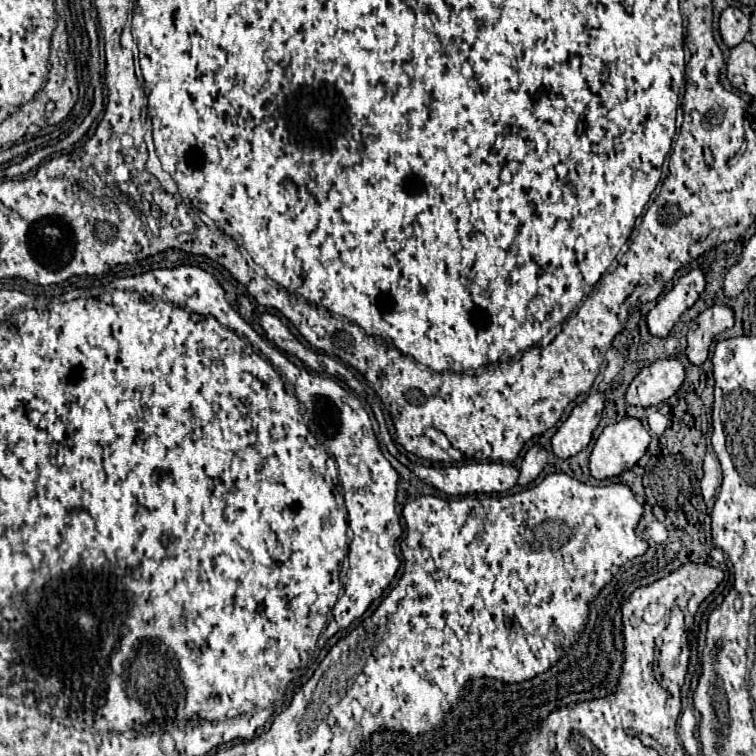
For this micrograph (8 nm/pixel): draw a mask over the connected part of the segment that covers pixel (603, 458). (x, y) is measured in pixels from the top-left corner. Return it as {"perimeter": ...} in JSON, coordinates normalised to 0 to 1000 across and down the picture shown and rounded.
{"perimeter":[[[829,552],[795,570],[779,602],[787,634],[808,634],[835,620],[856,597],[861,578],[845,554]]]}

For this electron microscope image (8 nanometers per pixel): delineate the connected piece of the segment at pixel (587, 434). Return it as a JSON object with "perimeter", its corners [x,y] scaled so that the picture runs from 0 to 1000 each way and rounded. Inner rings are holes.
{"perimeter":[[[782,520],[771,533],[758,538],[750,557],[737,567],[737,573],[729,581],[731,599],[739,607],[753,607],[779,589],[784,570],[792,562],[798,536],[798,520]]]}

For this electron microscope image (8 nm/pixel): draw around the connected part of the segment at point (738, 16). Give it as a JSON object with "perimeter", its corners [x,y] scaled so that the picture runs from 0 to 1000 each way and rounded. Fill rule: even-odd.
{"perimeter":[[[962,9],[962,12],[954,17],[951,38],[954,38],[956,57],[959,57],[962,62],[972,62],[972,60],[978,60],[978,57],[985,52],[985,46],[991,44],[991,25],[980,17],[980,12],[975,12],[975,9]]]}

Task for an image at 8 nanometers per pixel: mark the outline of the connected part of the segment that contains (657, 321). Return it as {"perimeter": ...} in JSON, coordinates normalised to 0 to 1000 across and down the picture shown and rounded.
{"perimeter":[[[917,356],[903,364],[893,380],[869,396],[866,406],[856,414],[856,435],[864,446],[880,448],[898,419],[925,396],[925,388],[933,382],[933,358]]]}

